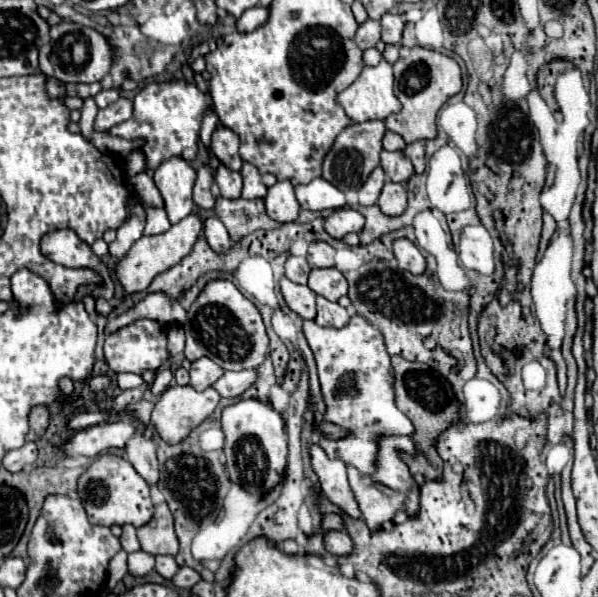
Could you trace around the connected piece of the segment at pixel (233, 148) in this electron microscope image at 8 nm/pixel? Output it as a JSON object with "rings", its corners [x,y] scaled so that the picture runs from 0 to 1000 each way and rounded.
{"rings":[[[363,211],[356,221],[353,251],[373,278],[380,278],[383,285],[393,285],[393,288],[403,285],[406,268],[400,265],[400,228],[393,228],[393,221],[386,221],[376,211]]]}

